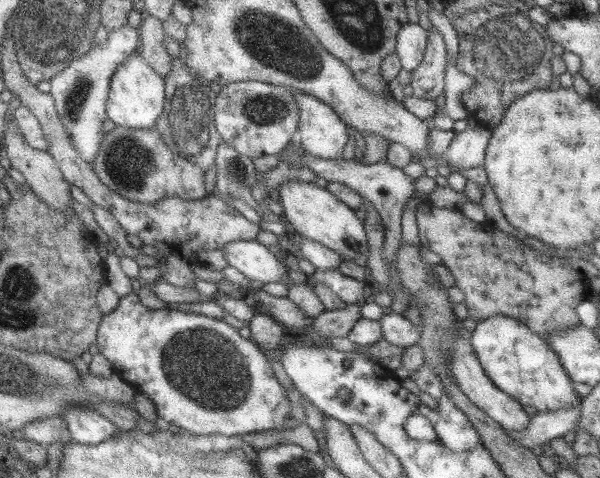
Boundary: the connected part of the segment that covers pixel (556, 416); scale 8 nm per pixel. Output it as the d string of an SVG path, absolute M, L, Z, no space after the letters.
M579 402L575 406L570 408L562 408L561 410L554 410L553 412L539 412L528 420L528 423L520 430L509 431L505 430L511 439L517 441L519 445L527 449L538 449L538 446L542 443L547 443L549 440L554 438L563 438L570 430L574 430L574 424L576 423L577 417L580 415Z

